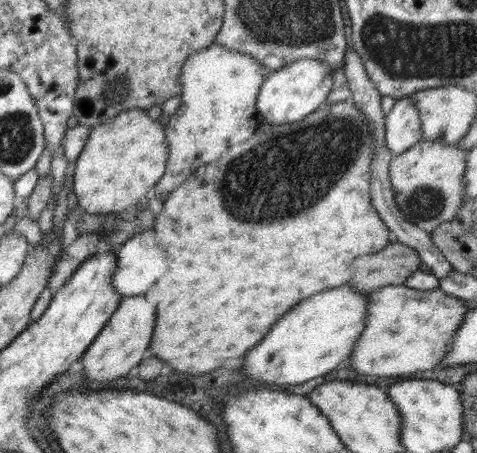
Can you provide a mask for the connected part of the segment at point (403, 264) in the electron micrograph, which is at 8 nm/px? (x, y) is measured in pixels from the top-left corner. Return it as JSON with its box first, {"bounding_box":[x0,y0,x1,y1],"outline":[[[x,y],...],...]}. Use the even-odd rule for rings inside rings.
{"bounding_box":[352,242,420,295],"outline":[[[401,242],[389,243],[386,248],[375,251],[373,254],[360,255],[358,260],[354,259],[354,276],[352,276],[352,287],[367,295],[373,288],[386,285],[402,285],[407,276],[420,268],[420,256],[413,248]]]}

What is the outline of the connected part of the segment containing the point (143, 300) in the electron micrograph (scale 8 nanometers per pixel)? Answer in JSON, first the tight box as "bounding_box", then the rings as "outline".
{"bounding_box":[82,294,154,383],"outline":[[[146,294],[121,299],[114,314],[82,356],[83,371],[88,380],[95,380],[97,383],[110,382],[135,372],[150,346],[150,338],[154,332],[154,308],[154,298]]]}

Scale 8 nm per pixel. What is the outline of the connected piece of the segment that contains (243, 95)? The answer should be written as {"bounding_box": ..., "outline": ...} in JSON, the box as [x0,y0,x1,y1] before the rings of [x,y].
{"bounding_box":[151,43,264,203],"outline":[[[216,43],[186,59],[181,74],[182,101],[165,126],[169,144],[165,172],[160,182],[151,188],[151,197],[155,202],[163,203],[169,192],[178,188],[178,185],[182,184],[198,167],[218,160],[230,146],[248,140],[258,128],[262,127],[263,124],[257,117],[257,96],[264,82],[264,75],[263,66],[257,60],[240,52],[226,50]]]}

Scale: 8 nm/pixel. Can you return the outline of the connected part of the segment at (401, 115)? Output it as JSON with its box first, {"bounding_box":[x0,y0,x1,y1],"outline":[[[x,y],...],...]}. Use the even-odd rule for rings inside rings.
{"bounding_box":[385,97,423,154],"outline":[[[410,97],[396,99],[386,116],[385,143],[394,154],[402,154],[423,138],[415,102]]]}

